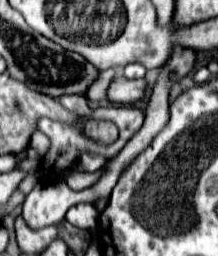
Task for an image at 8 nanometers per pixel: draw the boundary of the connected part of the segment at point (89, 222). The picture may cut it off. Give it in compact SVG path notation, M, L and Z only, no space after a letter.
M82 202L82 204L76 204L68 210L66 214L66 220L70 224L74 224L76 228L82 228L82 230L90 230L98 224L98 210L88 204L88 202Z

